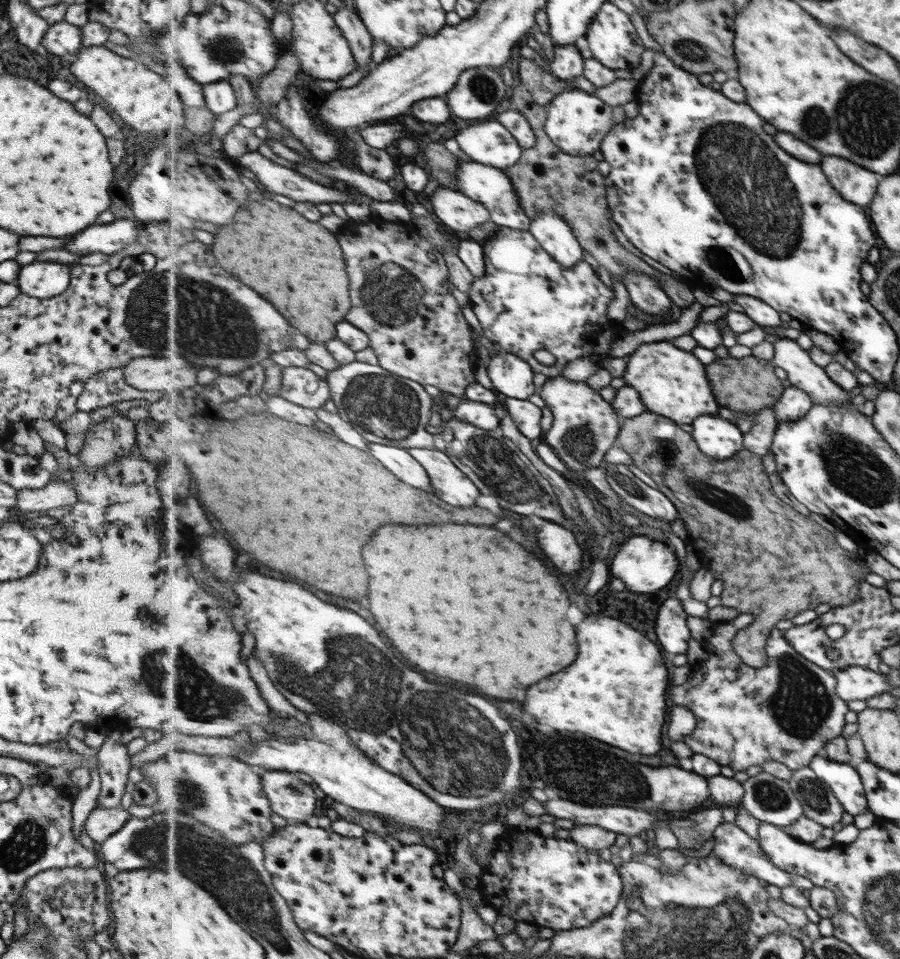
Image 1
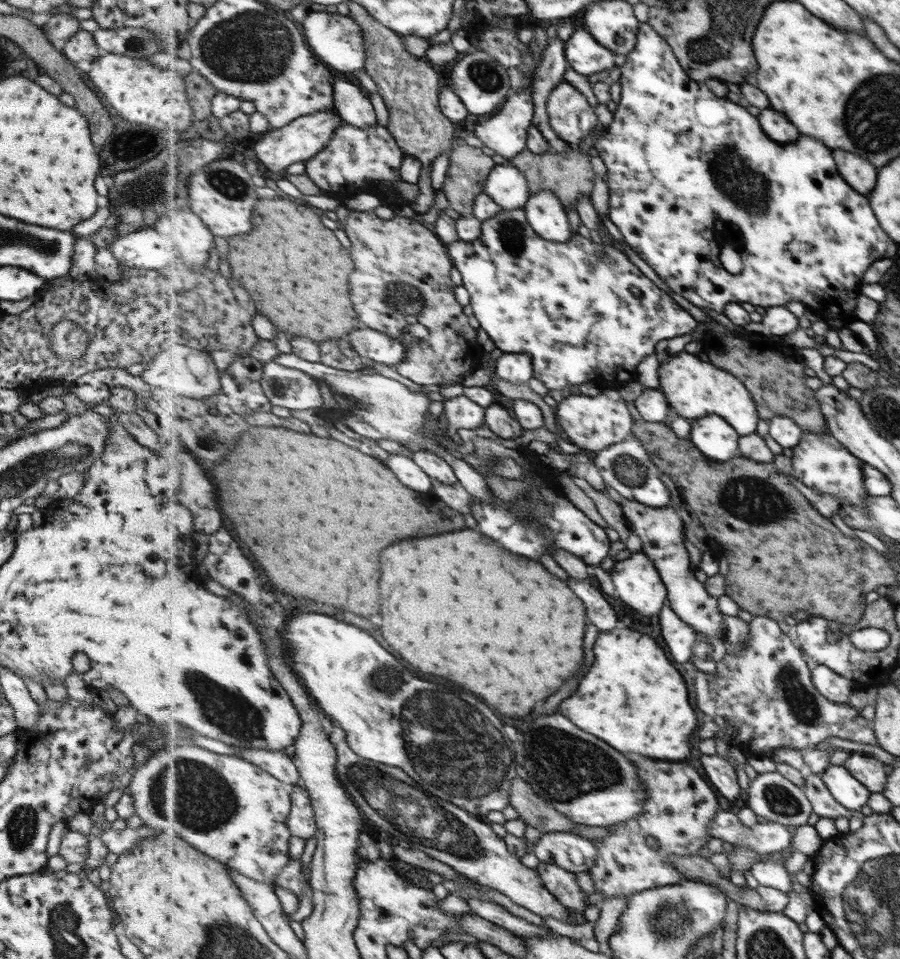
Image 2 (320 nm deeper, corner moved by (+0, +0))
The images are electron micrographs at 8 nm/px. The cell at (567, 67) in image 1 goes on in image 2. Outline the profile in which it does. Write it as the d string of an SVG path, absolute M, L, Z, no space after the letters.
M589 29L574 31L566 41L566 55L570 67L586 77L603 70L611 71L615 65L615 53L603 46Z

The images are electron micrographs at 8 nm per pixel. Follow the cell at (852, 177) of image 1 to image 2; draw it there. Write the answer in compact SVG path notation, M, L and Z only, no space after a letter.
M835 150L835 164L839 164L839 172L843 172L842 180L847 180L846 184L855 188L855 192L869 194L869 190L875 186L875 168L845 150Z

